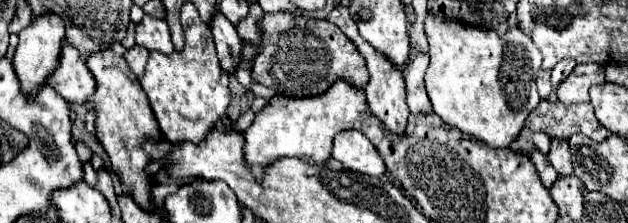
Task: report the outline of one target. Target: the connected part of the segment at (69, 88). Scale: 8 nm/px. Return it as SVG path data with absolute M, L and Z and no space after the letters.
M62 42L58 68L48 76L48 84L56 92L60 92L62 98L66 98L68 102L78 102L78 104L86 104L88 96L96 88L94 76L86 68L84 58L74 46L66 42Z

